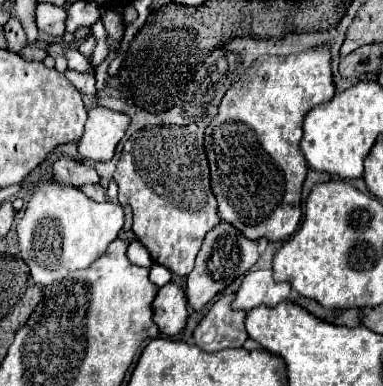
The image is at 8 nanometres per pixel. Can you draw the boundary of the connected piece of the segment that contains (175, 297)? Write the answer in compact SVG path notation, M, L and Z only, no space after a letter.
M168 282L158 290L152 310L154 310L154 322L162 334L166 336L178 334L186 326L188 318L184 290L178 284Z

